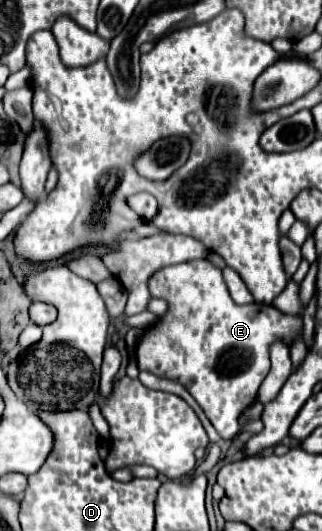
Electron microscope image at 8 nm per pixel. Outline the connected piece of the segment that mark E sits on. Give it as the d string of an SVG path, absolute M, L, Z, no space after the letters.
M193 260L187 264L167 266L151 276L151 296L165 298L169 310L161 320L151 326L137 342L137 364L139 370L153 372L161 378L179 380L197 404L205 410L207 418L221 434L221 438L231 440L239 430L239 416L257 400L257 390L269 372L269 346L271 340L283 340L289 347L293 340L303 333L303 322L299 316L287 316L279 310L265 310L265 304L239 306L231 300L229 290L219 268L209 260Z

